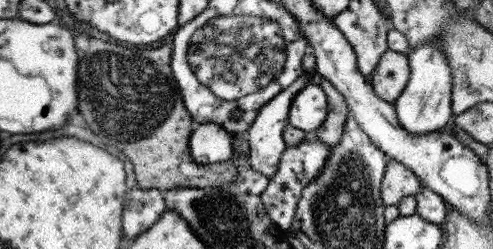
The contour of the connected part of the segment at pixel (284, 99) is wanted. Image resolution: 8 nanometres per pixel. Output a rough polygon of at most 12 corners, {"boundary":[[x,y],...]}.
{"boundary":[[301,73],[257,113],[244,133],[251,168],[271,179],[287,149],[293,98],[309,84]]}

